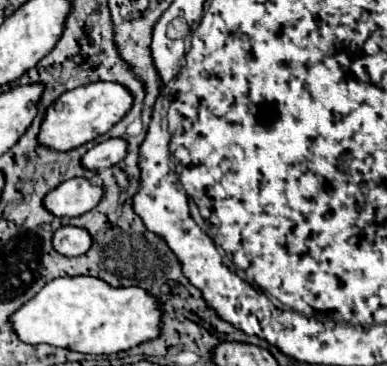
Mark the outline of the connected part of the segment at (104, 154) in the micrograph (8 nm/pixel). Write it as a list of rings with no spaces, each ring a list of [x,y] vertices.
[[[110,138],[110,140],[96,144],[94,148],[90,148],[82,156],[80,164],[86,170],[102,170],[102,168],[118,164],[124,156],[126,156],[126,142],[122,138]]]

